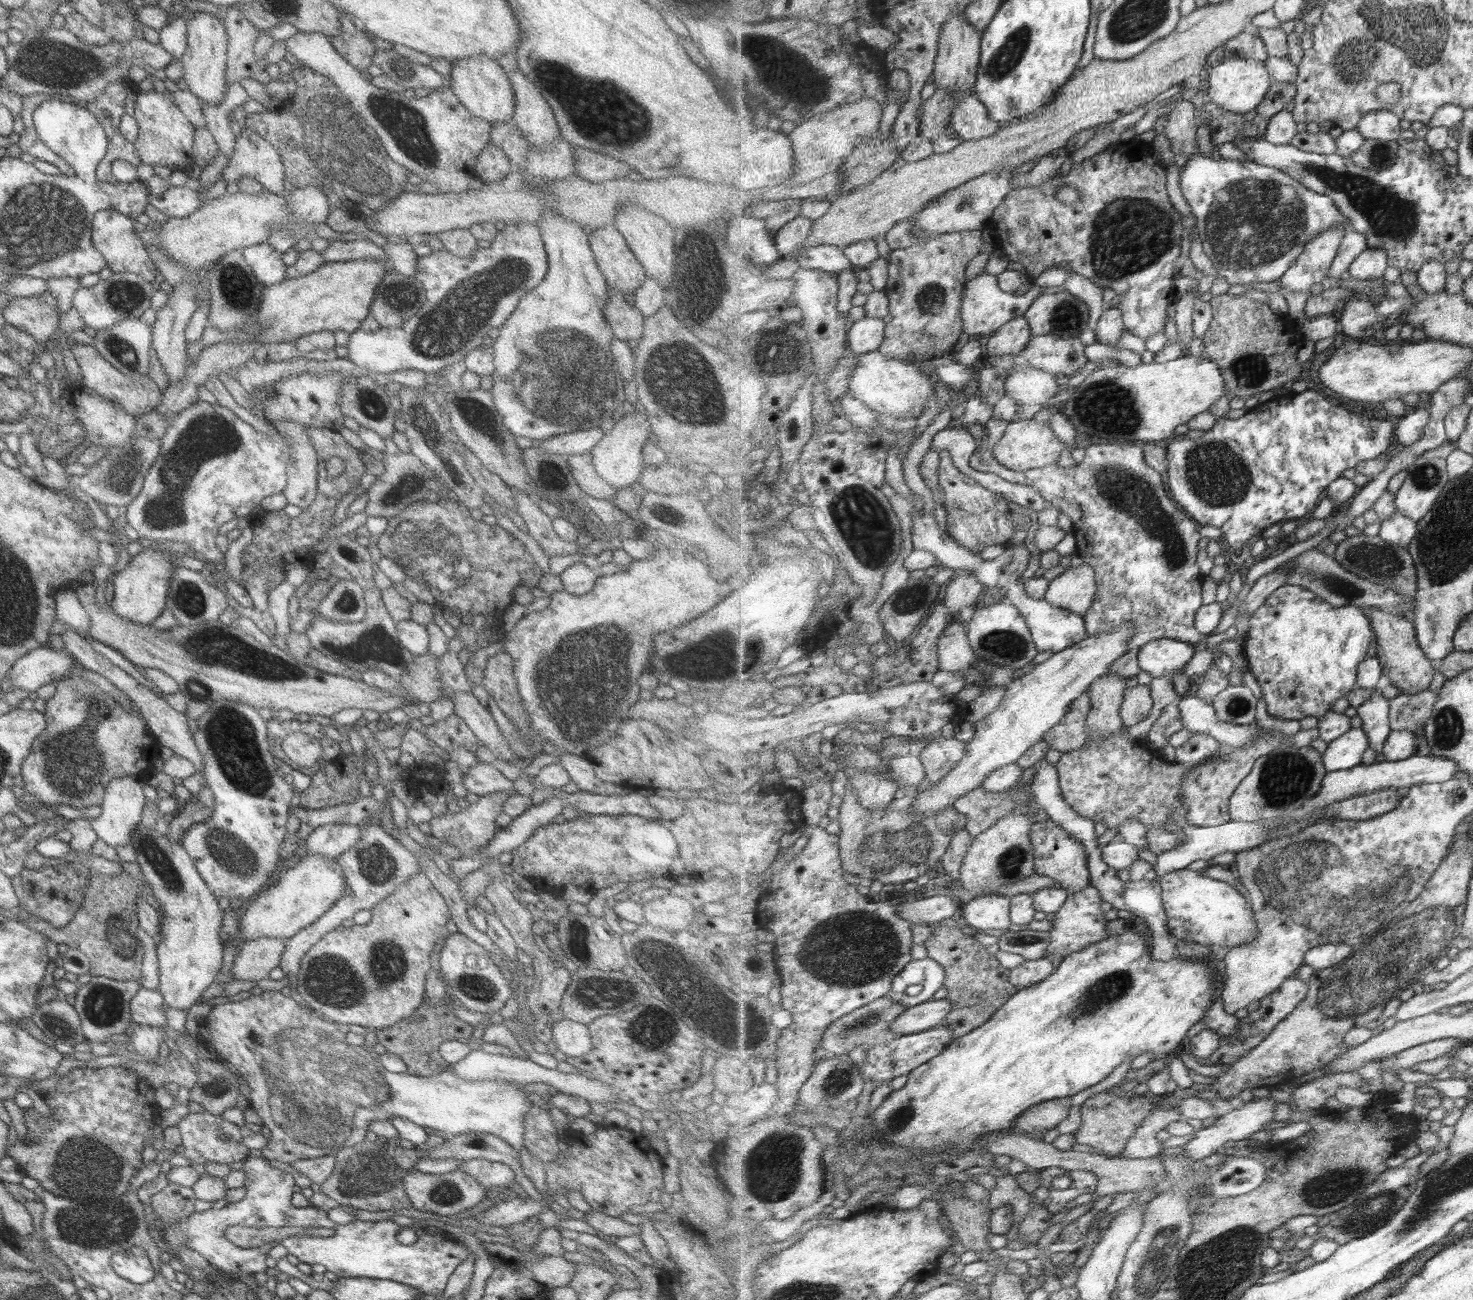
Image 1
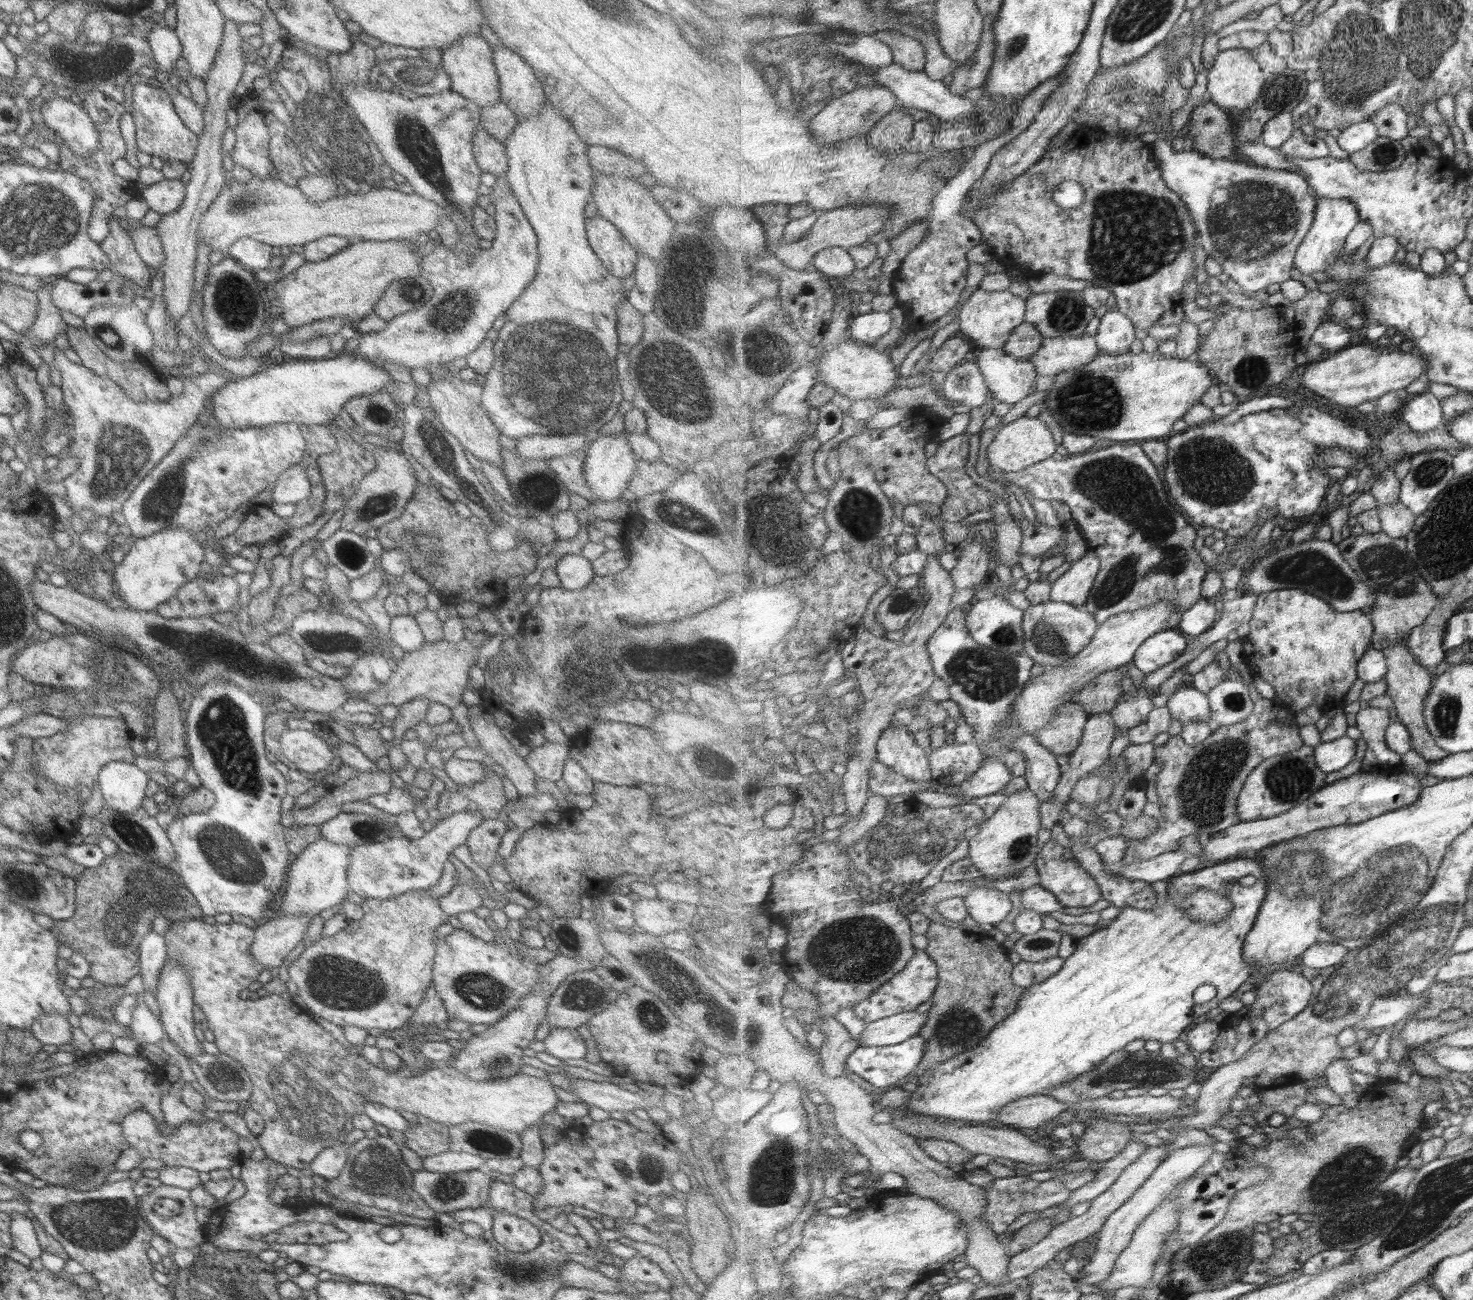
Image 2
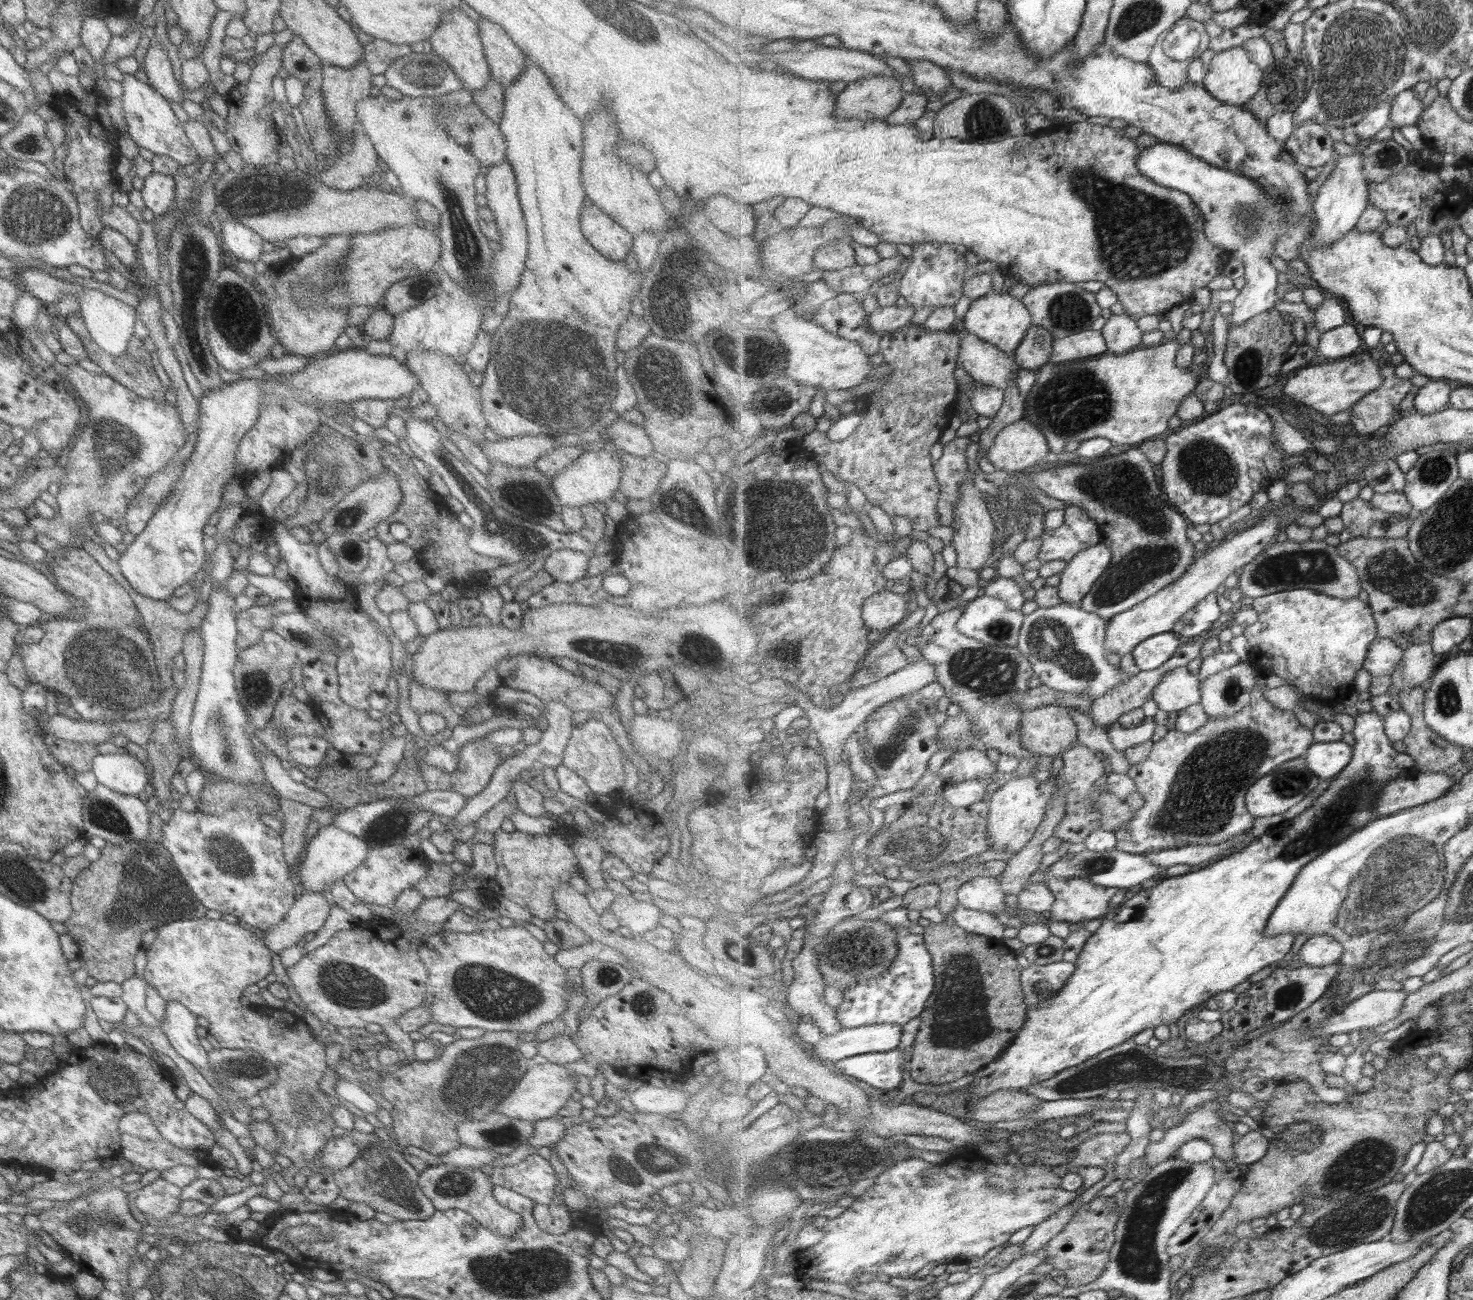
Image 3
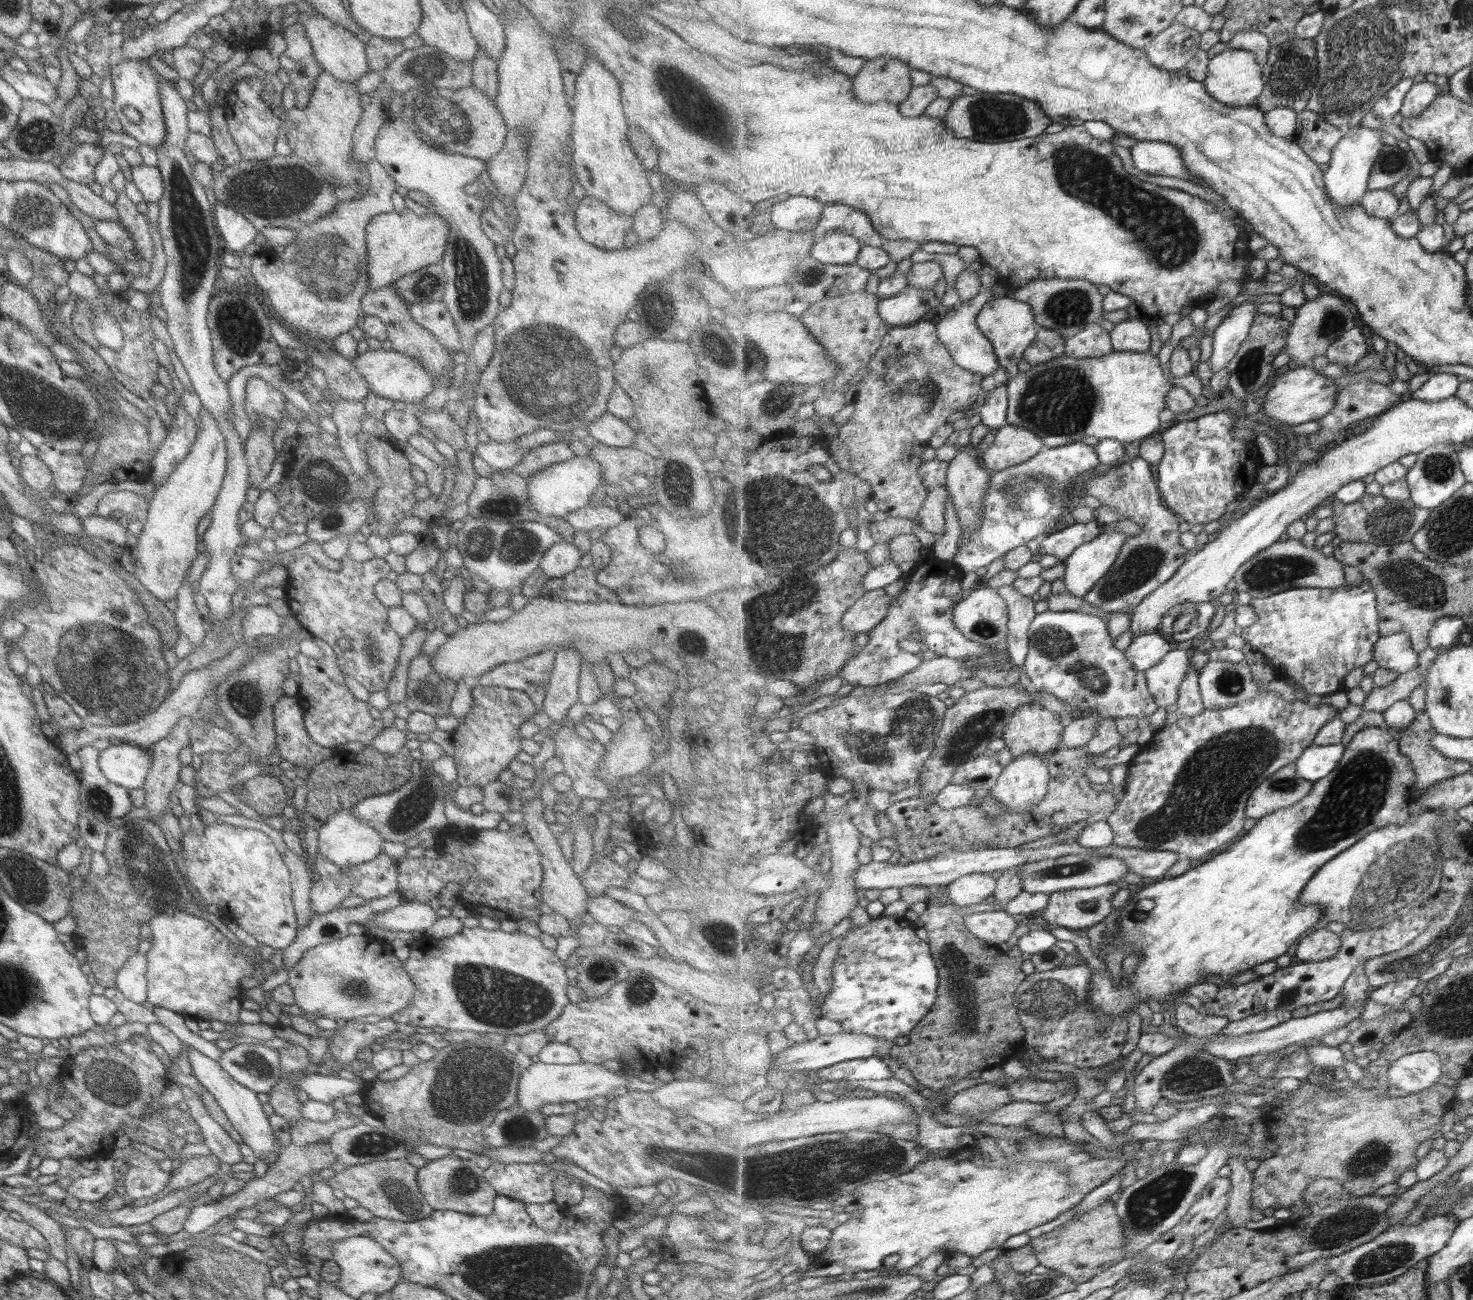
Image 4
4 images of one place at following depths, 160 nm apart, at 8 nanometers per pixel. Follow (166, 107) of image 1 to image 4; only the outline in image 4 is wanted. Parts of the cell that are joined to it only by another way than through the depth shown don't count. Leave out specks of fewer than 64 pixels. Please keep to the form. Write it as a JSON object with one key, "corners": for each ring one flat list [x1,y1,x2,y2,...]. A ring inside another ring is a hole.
{"corners":[[117,58,112,61,108,74,113,85,112,100,109,107,121,124,121,132,131,136,139,144,144,144,149,148,157,148,164,141,166,135,156,79,159,75,143,60,120,60],[125,106,131,106,139,114,139,121,132,123,126,119,121,112,122,107]]}

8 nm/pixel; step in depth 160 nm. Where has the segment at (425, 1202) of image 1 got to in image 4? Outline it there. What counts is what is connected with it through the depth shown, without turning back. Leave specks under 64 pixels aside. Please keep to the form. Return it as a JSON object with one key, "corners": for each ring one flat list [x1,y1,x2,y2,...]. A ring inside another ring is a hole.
{"corners":[[453,1155,427,1161,416,1169,417,1186,423,1200,432,1210,452,1210,466,1215,485,1216,491,1214,492,1201,498,1195,482,1177,482,1169,474,1160,461,1160]]}

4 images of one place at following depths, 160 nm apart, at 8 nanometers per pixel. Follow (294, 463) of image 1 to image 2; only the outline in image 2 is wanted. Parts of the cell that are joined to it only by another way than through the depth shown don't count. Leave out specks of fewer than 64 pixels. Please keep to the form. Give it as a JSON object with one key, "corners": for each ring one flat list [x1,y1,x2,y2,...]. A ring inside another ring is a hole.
{"corners":[[293,464,277,477,270,490,272,502,277,504,295,504,309,496,309,479,305,469]]}

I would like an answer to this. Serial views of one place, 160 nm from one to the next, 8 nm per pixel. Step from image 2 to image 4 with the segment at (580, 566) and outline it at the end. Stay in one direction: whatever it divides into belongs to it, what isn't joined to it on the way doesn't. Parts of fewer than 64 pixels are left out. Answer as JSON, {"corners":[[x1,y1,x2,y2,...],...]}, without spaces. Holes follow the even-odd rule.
{"corners":[[570,542,557,543,543,552,538,569,548,579,561,578,578,566,581,556,580,550]]}

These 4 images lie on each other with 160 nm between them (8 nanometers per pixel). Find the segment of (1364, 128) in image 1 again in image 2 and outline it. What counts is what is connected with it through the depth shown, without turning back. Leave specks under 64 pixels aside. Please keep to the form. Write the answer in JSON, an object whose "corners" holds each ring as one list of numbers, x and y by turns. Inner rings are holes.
{"corners":[[1399,104,1387,105,1376,112,1371,118,1380,136,1387,136,1391,140,1403,140,1409,136,1409,115,1408,111]]}

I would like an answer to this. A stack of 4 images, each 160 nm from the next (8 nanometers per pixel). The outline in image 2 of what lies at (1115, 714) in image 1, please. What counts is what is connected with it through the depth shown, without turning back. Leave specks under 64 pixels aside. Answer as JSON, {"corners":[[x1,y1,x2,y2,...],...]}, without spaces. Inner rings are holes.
{"corners":[[1102,712,1096,715,1090,715,1088,724,1084,728,1084,737,1080,740,1080,745,1072,752,1070,756,1063,760,1061,765,1062,777,1060,783,1057,785,1054,797,1046,800,1040,806,1040,813,1042,814,1042,828,1052,830,1055,824,1059,824,1059,815,1066,802,1070,799,1077,782,1086,774,1092,773,1096,768,1105,764,1111,754,1111,742,1115,740,1116,730,1119,727,1115,722,1114,716,1111,712]]}

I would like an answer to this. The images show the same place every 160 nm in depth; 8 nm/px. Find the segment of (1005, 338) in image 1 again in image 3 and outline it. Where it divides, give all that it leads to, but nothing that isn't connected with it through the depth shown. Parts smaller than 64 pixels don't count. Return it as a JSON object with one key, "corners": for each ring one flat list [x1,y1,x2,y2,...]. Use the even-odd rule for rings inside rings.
{"corners":[[1033,325,1015,352,1016,363,1020,369,1037,372,1039,366,1049,363,1055,340,1052,331]]}

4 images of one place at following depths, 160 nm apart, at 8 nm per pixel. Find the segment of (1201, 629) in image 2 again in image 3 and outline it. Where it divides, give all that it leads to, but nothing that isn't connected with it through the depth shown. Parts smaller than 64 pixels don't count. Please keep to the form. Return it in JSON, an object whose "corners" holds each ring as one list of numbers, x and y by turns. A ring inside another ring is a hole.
{"corners":[[1218,593,1205,597,1195,609,1190,610,1183,618,1176,621,1173,633,1177,636,1199,637,1210,633,1219,624,1226,621,1225,612,1217,604]]}

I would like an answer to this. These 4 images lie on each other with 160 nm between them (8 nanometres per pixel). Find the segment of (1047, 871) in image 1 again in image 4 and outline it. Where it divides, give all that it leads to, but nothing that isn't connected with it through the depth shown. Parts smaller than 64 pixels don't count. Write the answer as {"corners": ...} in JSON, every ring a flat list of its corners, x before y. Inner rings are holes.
{"corners":[[1112,883,1082,890,1055,892,1050,895,1049,907,1041,914,1042,920,1070,931,1087,931,1113,912,1111,900,1123,887,1123,884]]}

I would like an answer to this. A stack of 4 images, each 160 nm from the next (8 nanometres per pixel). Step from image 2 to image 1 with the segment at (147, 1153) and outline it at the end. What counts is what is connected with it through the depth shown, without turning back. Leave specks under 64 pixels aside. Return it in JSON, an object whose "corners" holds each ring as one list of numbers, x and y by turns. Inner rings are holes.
{"corners":[[188,1112,184,1119,181,1119,176,1126,178,1128,181,1142,178,1150,181,1156,185,1157,188,1164,195,1162,202,1166,205,1162,216,1162,229,1164,229,1162,244,1161,248,1157,248,1149,241,1140,239,1126,228,1122,220,1116,203,1112]]}

